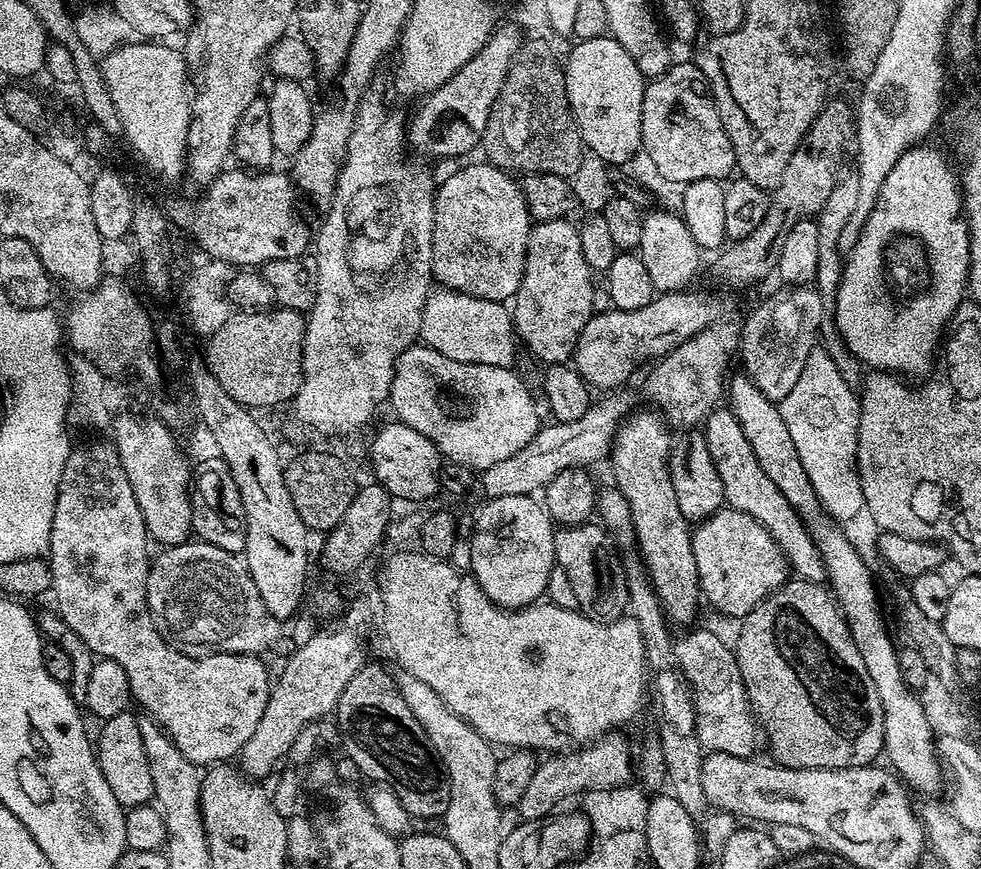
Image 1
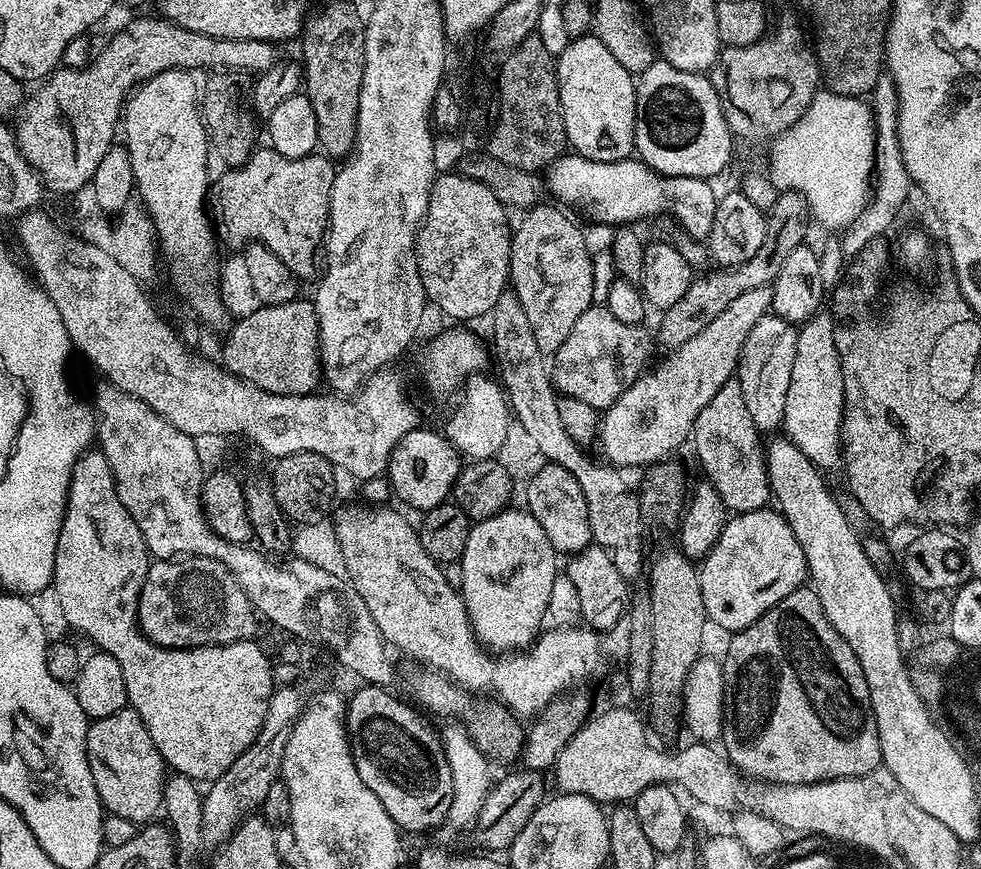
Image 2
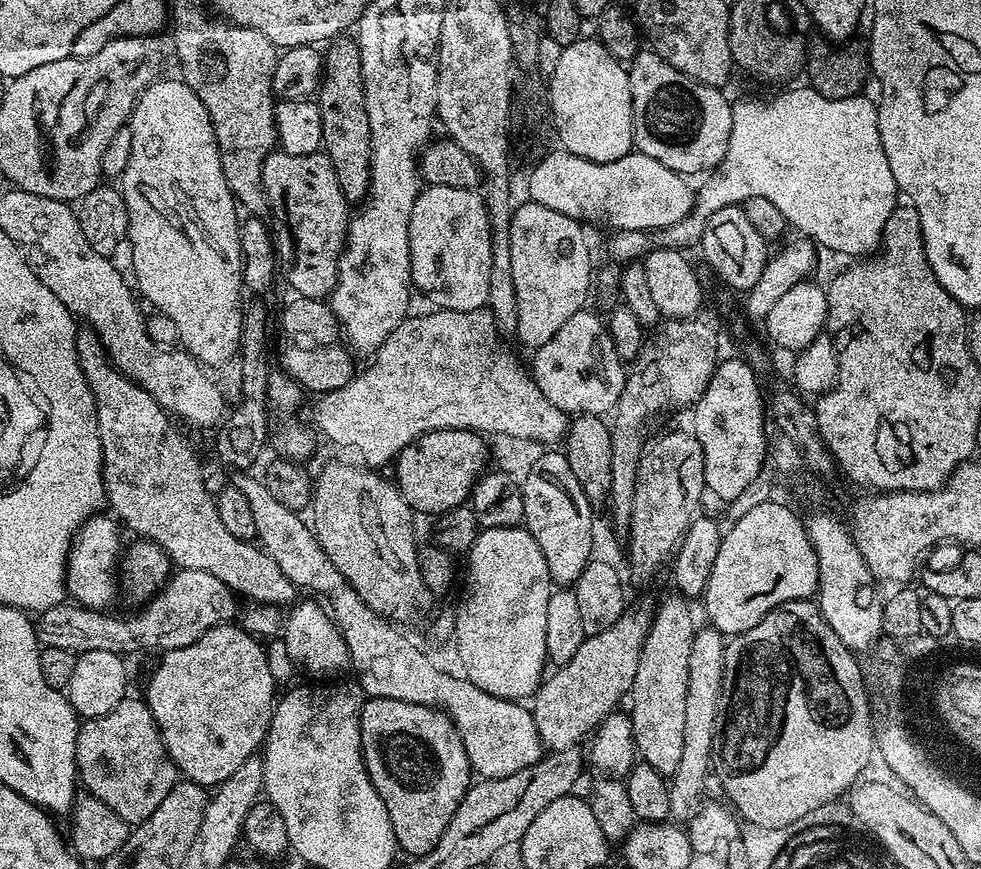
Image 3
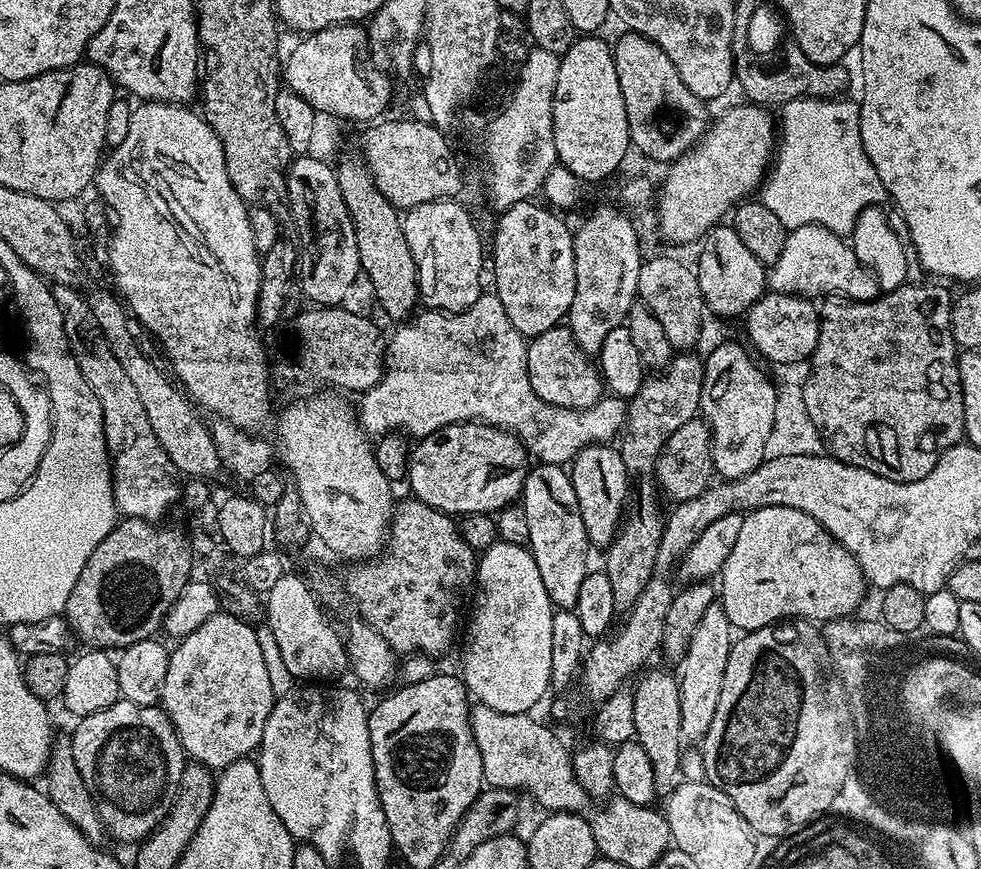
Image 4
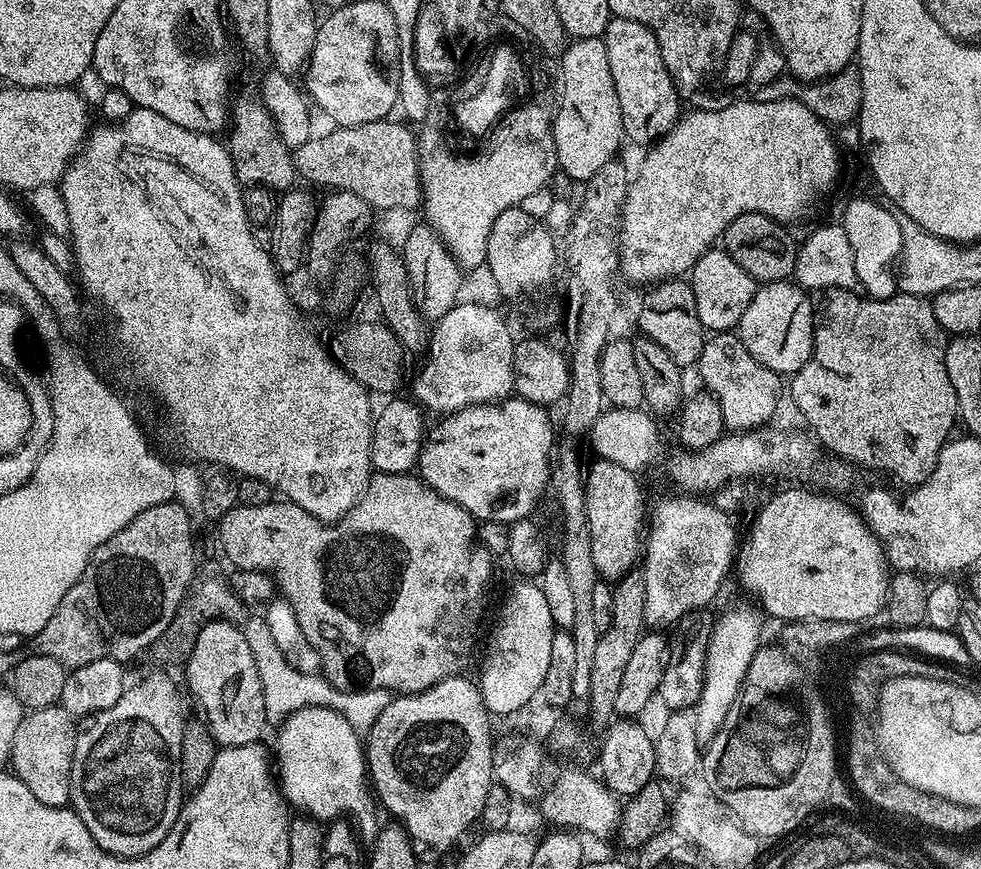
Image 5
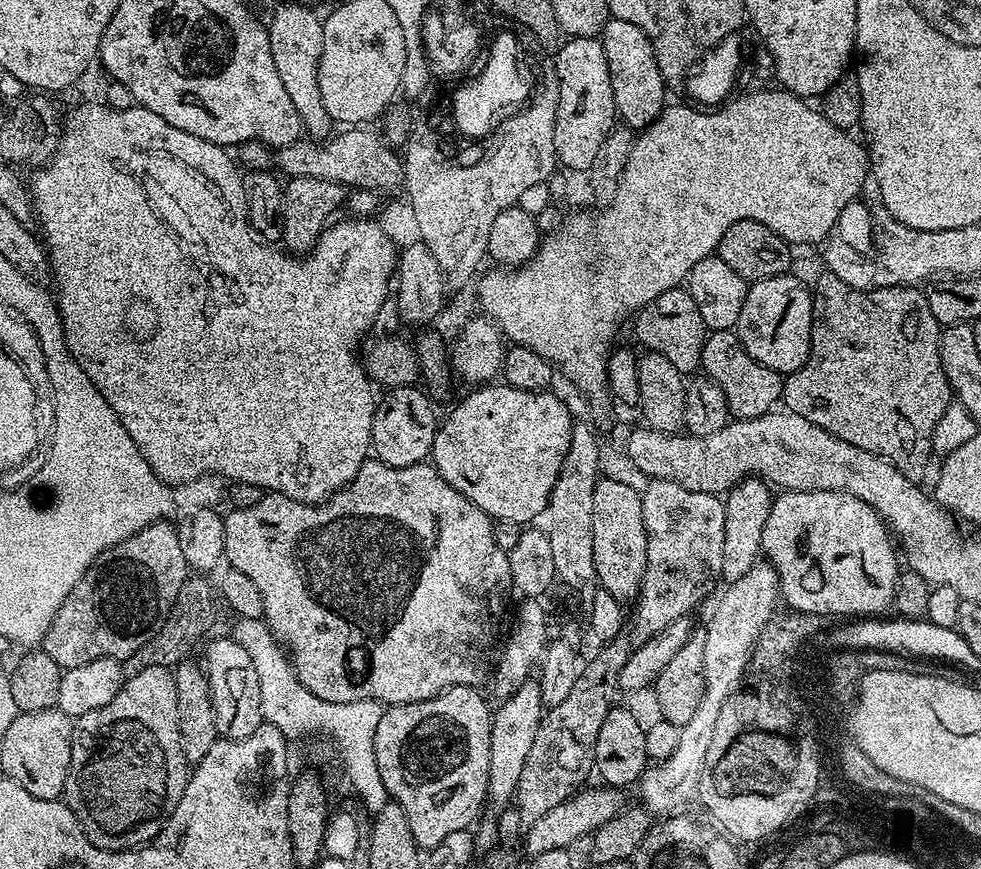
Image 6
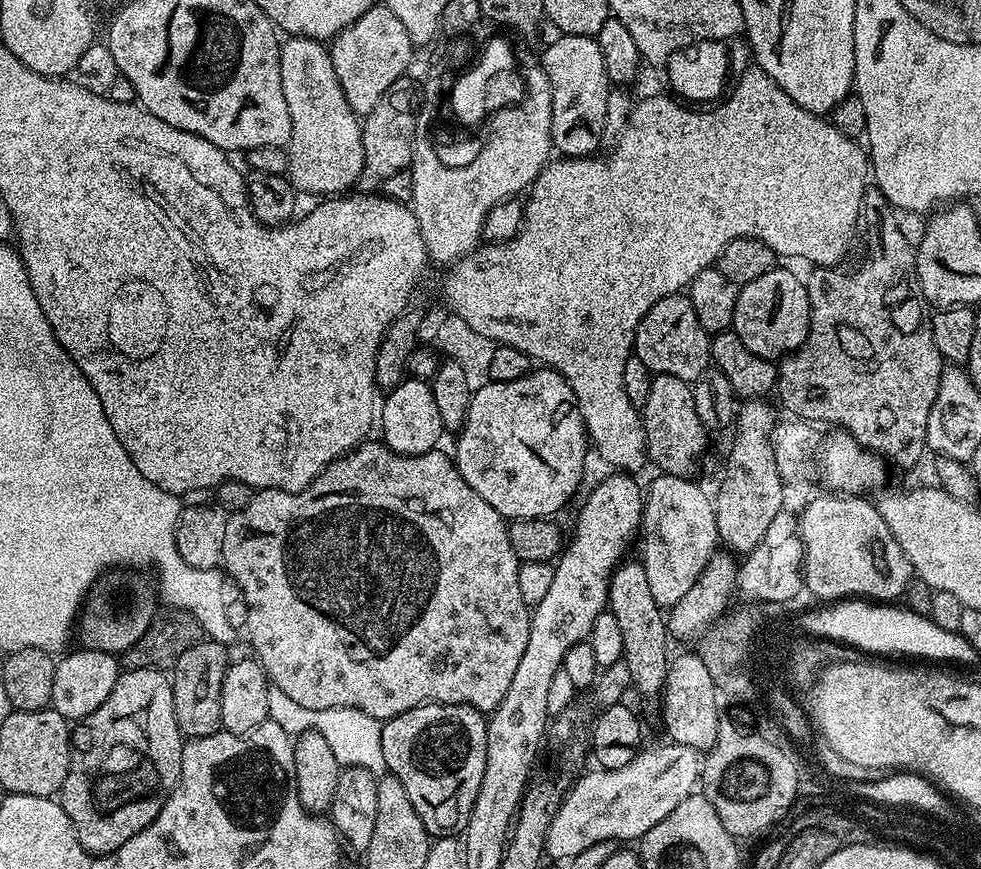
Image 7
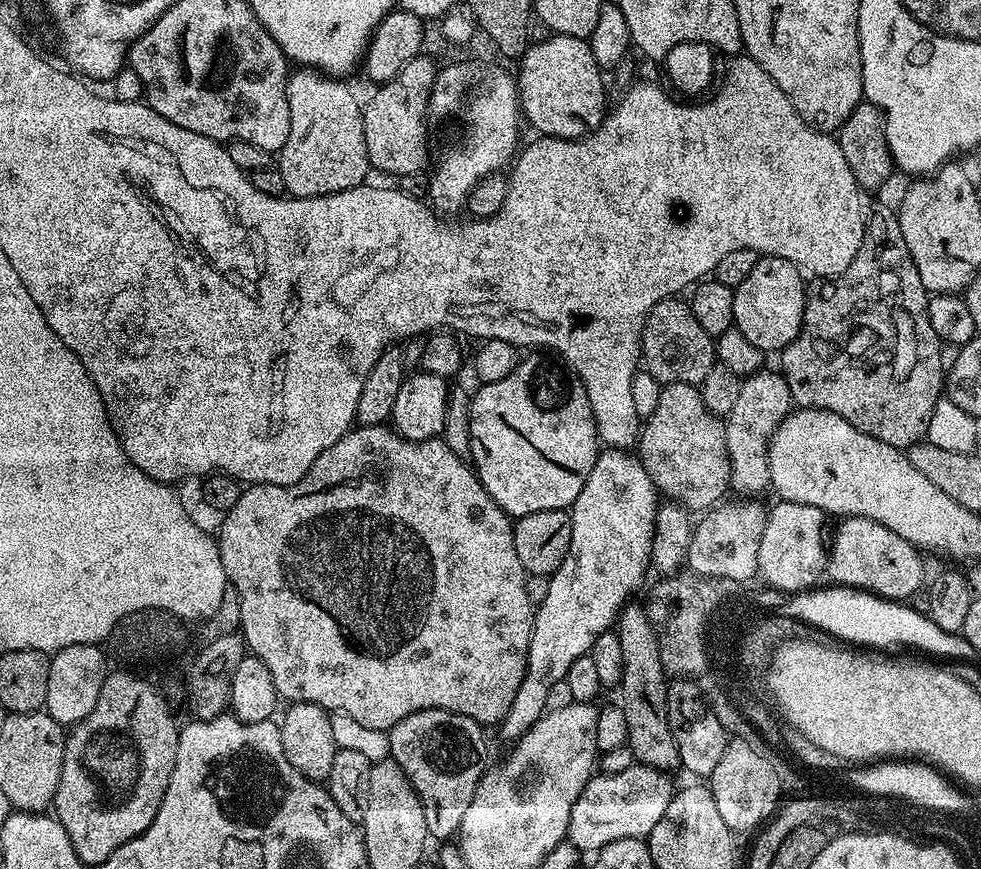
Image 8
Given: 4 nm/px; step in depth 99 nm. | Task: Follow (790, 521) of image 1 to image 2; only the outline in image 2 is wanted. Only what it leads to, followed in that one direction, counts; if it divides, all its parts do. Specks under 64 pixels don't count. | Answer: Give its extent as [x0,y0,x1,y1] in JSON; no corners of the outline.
[690,379,769,513]

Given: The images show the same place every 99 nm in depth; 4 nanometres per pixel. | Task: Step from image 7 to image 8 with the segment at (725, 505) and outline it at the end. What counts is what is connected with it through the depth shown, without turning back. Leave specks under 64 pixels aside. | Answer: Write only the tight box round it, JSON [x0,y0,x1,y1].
[724,371,794,498]

